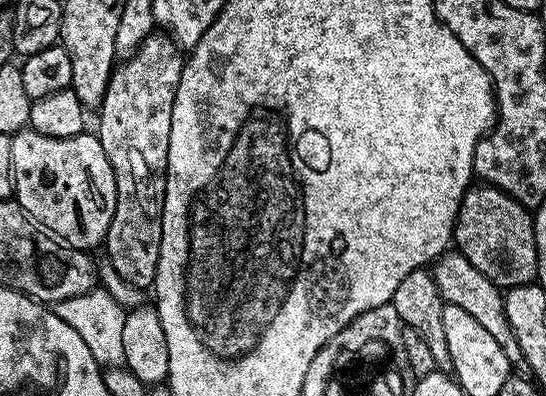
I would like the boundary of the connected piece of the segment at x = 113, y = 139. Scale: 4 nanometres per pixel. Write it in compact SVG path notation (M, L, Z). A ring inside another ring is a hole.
M152 31L150 36L146 36L144 40L137 46L137 50L132 56L126 57L111 73L111 81L105 90L105 98L97 109L99 115L99 129L97 135L101 146L105 150L105 154L109 158L109 162L113 166L113 174L117 182L117 206L113 214L113 222L107 231L105 241L105 249L107 248L106 263L117 274L121 274L121 278L125 278L125 282L129 282L129 286L140 290L150 289L155 283L155 275L157 274L157 262L161 254L161 230L163 229L163 203L165 202L165 190L167 189L167 163L169 162L169 130L173 126L173 102L177 98L177 86L181 82L181 74L183 73L184 53L178 44L171 39L170 36L162 31Z

